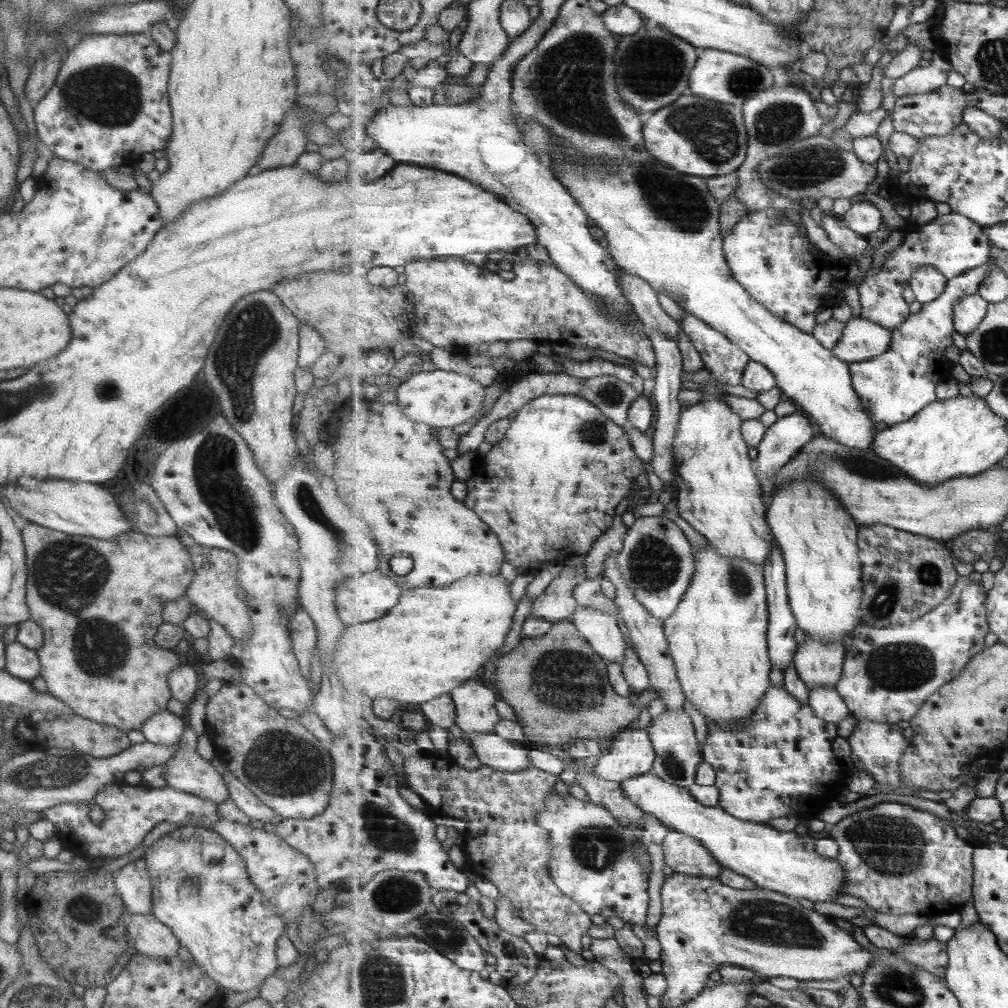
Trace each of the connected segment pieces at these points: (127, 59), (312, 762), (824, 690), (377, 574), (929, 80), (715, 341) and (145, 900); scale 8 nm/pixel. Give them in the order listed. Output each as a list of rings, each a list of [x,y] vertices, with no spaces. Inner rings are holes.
[[[148,33],[136,34],[88,34],[84,35],[80,42],[71,50],[68,50],[67,57],[63,60],[57,79],[52,88],[44,95],[44,98],[34,105],[34,115],[36,120],[36,131],[38,138],[50,148],[50,150],[59,156],[62,160],[72,160],[76,164],[84,166],[92,171],[109,171],[112,167],[136,166],[140,162],[140,157],[145,152],[154,152],[154,150],[165,150],[168,146],[168,140],[172,138],[172,108],[170,106],[168,85],[170,69],[172,64],[171,53],[164,50]]]
[[[234,682],[223,683],[222,687],[212,696],[206,704],[206,734],[213,742],[215,747],[215,757],[218,758],[236,778],[245,784],[245,786],[253,792],[260,800],[268,805],[273,811],[276,811],[284,819],[308,819],[318,816],[325,811],[328,806],[331,792],[333,789],[333,760],[327,746],[322,743],[318,738],[314,737],[297,718],[288,719],[281,716],[279,712],[272,708],[269,704],[266,704],[262,698],[260,698],[256,692],[252,690],[246,683]]]
[[[821,686],[812,689],[810,705],[818,717],[836,725],[844,722],[848,716],[853,715],[846,699],[837,688]]]
[[[378,569],[366,574],[348,576],[345,585],[337,590],[335,600],[337,614],[344,624],[364,624],[378,618],[384,618],[403,600],[403,586],[394,582],[391,576],[384,576],[384,572]]]
[[[940,52],[934,53],[933,62],[927,67],[915,68],[906,76],[896,80],[893,93],[900,98],[936,92],[948,84],[952,68],[955,66],[949,57]]]
[[[691,312],[685,314],[682,327],[696,345],[701,356],[704,357],[706,369],[713,377],[727,385],[744,386],[744,373],[747,371],[747,366],[751,363],[752,358],[739,344],[734,343],[729,336]]]
[[[144,857],[122,866],[116,872],[115,885],[128,912],[153,914],[152,883]]]

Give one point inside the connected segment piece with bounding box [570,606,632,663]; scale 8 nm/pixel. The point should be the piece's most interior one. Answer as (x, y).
(604, 632)

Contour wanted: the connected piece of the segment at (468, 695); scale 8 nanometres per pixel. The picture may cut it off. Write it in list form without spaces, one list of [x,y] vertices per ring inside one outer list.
[[[481,674],[451,693],[459,713],[457,725],[468,739],[496,733],[496,727],[503,720],[496,708],[500,693],[494,688],[485,686],[484,682],[478,679]]]

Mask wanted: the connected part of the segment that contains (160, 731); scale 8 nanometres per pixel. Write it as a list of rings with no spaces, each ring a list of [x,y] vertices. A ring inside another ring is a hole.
[[[168,709],[148,718],[142,726],[142,733],[148,742],[172,746],[177,744],[184,733],[184,720],[181,716],[172,714]]]

